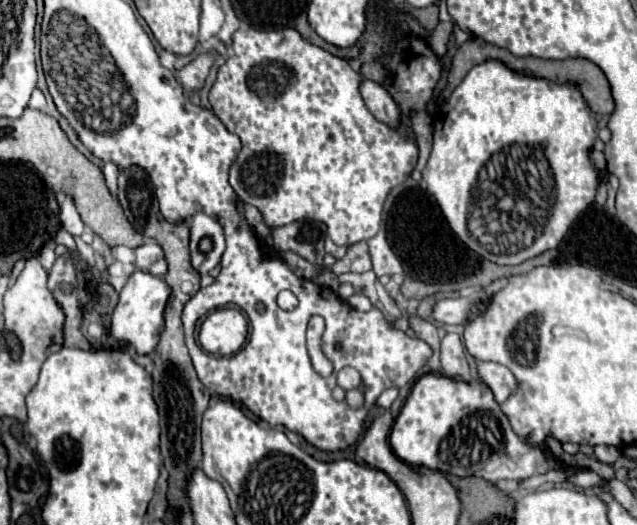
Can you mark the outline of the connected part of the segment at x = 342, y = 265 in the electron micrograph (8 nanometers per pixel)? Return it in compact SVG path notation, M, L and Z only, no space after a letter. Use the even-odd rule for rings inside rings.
M362 241L350 246L345 257L337 260L330 270L336 272L336 275L340 275L345 272L362 273L370 268L372 268L372 262L368 245Z

